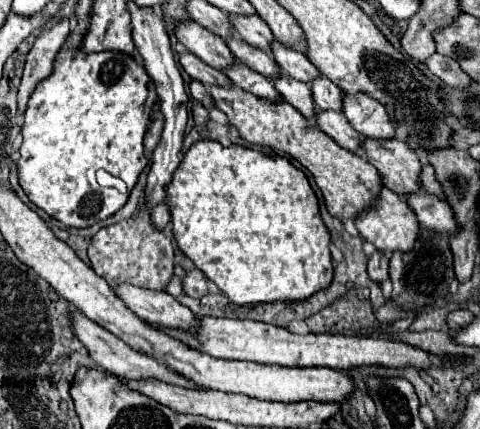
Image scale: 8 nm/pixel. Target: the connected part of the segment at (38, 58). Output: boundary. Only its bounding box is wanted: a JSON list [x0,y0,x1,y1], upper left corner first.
[18,19,70,115]

